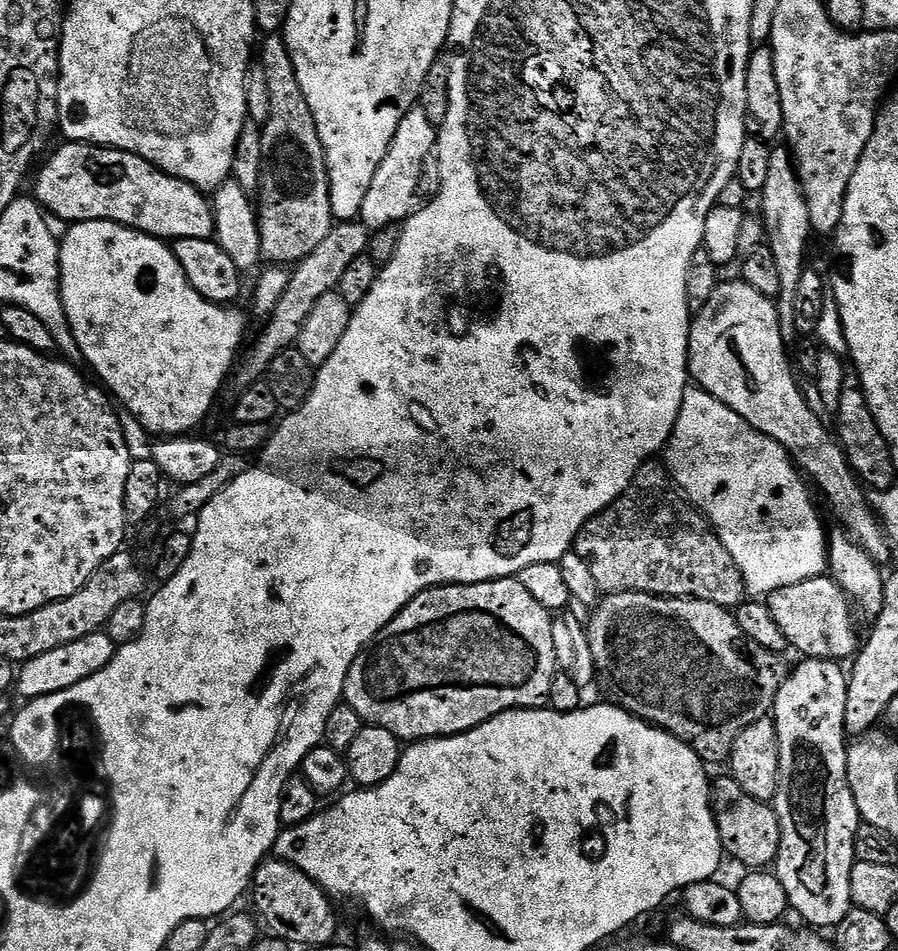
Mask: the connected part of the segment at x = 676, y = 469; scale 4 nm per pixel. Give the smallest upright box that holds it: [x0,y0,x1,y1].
[666,386,828,598]

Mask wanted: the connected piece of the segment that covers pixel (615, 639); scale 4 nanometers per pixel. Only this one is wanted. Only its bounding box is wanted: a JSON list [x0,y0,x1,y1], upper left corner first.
[586,592,786,765]

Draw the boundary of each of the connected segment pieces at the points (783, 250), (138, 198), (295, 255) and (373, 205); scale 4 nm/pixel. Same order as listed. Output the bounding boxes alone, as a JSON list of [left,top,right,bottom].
[[758,147,814,342],[34,142,216,242],[258,34,334,266],[359,106,438,229]]

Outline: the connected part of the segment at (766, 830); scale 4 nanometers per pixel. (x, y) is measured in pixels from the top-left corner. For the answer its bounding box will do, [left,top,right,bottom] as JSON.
[712,774,782,870]

